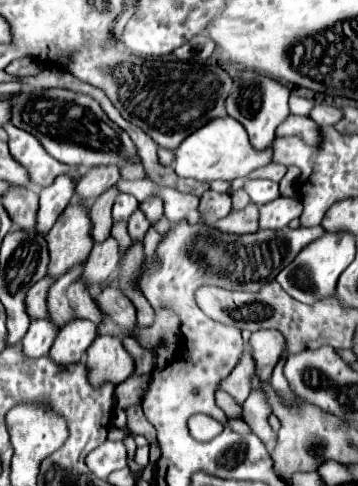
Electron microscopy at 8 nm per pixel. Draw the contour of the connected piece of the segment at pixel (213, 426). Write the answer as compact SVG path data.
M194 414L194 416L190 416L188 428L190 428L190 434L196 440L202 440L202 442L212 440L214 436L218 436L224 430L224 426L218 420L214 420L214 418L206 416L206 414Z

